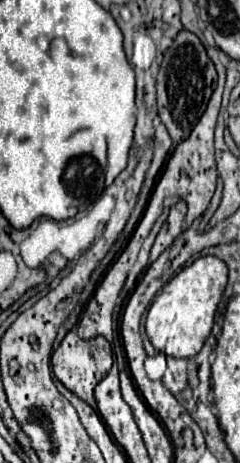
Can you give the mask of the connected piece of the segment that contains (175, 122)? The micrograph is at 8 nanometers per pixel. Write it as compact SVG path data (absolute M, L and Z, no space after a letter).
M181 31L173 39L173 45L165 51L163 63L157 73L159 117L163 125L169 129L171 137L179 137L179 141L189 137L191 129L197 125L197 121L207 109L215 83L217 83L217 71L213 67L213 61L207 57L203 43L195 33Z

